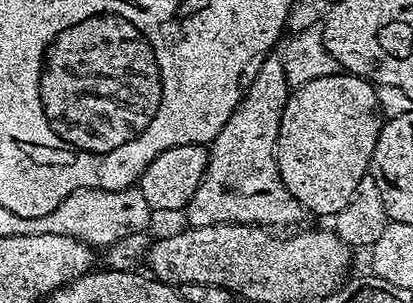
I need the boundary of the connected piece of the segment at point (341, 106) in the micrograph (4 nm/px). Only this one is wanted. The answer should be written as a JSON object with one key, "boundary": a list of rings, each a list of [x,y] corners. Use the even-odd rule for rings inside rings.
{"boundary":[[[343,71],[326,75],[322,79],[310,79],[310,83],[297,85],[289,92],[288,102],[282,111],[280,134],[276,144],[276,162],[282,183],[302,203],[309,214],[335,218],[350,203],[358,183],[369,172],[372,152],[378,143],[382,124],[380,99],[377,86],[365,77],[355,77]]]}

